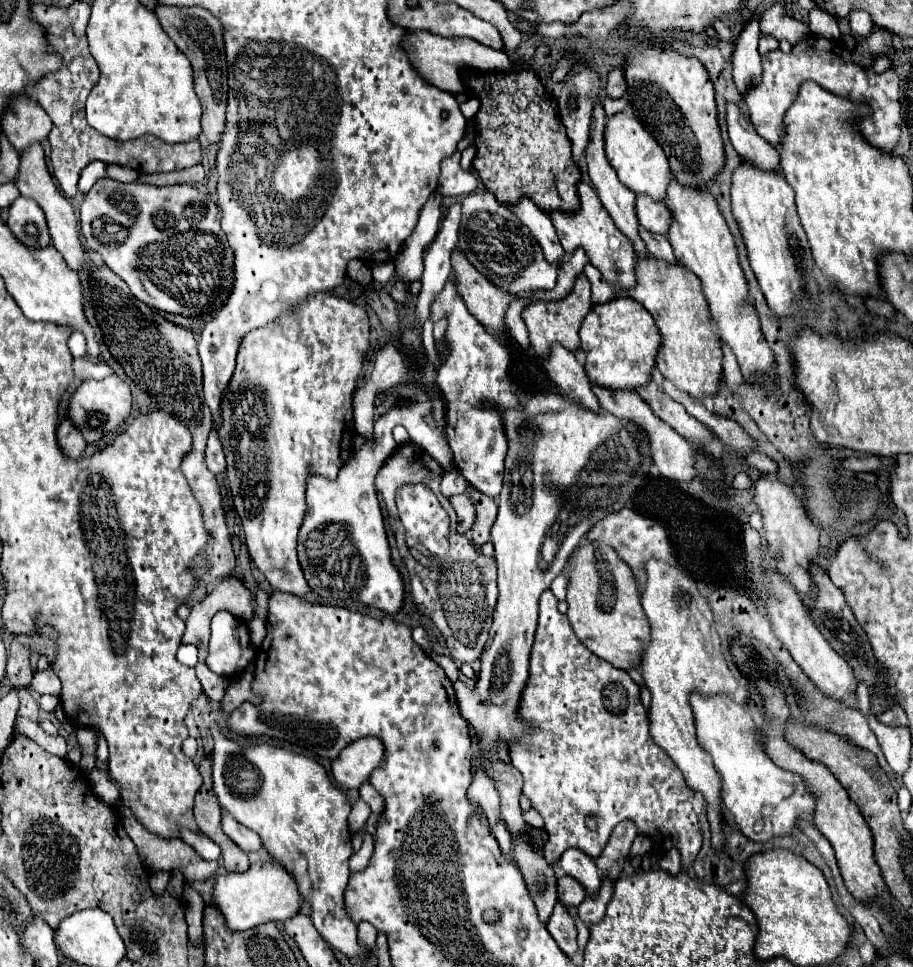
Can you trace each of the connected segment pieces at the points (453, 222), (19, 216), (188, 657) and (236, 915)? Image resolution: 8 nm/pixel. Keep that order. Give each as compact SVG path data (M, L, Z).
M453 204L435 240L425 252L425 272L421 278L421 292L415 304L415 320L419 324L423 324L429 318L429 306L433 298L443 290L451 274L451 254L457 248L459 218L461 218L461 204Z
M17 198L11 204L7 226L27 248L47 248L51 244L43 210L29 198Z
M183 644L177 652L177 660L185 666L194 667L197 663L197 647L193 644Z
M275 860L255 862L243 874L225 874L225 876L219 874L213 896L217 900L219 910L223 912L225 920L227 920L229 930L233 930L233 932L249 930L249 928L255 928L255 926L271 922L271 920L285 922L291 916L299 914L301 906L305 904L291 872L287 872L287 868L283 868L283 864L279 864Z

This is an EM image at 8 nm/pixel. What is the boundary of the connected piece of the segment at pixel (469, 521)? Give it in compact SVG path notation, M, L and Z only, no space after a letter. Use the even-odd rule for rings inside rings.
M459 494L459 496L451 496L451 506L455 508L457 512L457 530L461 534L469 532L469 528L473 528L473 522L475 522L475 506L471 502L471 498L467 494Z

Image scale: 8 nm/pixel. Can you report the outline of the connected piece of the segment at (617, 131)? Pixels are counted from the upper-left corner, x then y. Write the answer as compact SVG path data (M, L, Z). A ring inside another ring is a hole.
M621 112L607 120L605 126L605 152L611 166L617 170L619 180L637 196L649 196L655 202L665 202L667 184L671 182L671 168L669 160L663 154L663 148L651 134L635 120L633 114Z

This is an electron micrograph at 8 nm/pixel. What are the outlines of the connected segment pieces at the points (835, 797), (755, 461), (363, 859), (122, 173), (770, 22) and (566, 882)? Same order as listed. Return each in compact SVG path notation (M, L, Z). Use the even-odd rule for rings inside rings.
M763 670L759 674L757 688L759 688L759 694L763 696L765 714L767 714L767 720L761 724L761 730L763 730L763 736L765 736L763 738L765 750L767 750L767 754L771 756L771 760L777 766L801 774L805 778L809 790L817 796L815 826L831 842L847 890L855 896L855 900L875 900L875 896L883 896L883 892L887 890L887 884L885 884L885 880L881 876L881 870L879 870L879 866L875 862L875 856L873 856L873 836L871 836L871 830L865 824L863 816L859 814L857 806L849 800L845 788L837 782L837 778L823 764L817 764L817 762L807 760L803 756L803 752L795 750L783 738L783 720L789 718L789 706L787 706L787 700L783 696L783 692L767 680L767 676L765 676Z
M749 454L749 456L743 456L743 462L749 466L749 468L757 468L757 470L763 470L763 472L773 472L775 470L775 464L763 456L763 454Z
M361 828L361 834L363 834L363 846L359 852L355 852L349 858L351 870L363 870L371 858L371 852L373 852L373 836L367 832L367 828Z
M109 166L107 176L113 180L119 180L119 182L135 182L139 174L135 170L125 168L125 166Z
M775 4L761 16L761 36L773 36L778 41L785 38L795 45L810 36L810 29L807 24L787 16L781 4Z
M567 874L559 878L557 892L559 892L559 900L565 906L579 906L587 896L587 892L583 892L583 884L579 884L573 876L567 876Z

